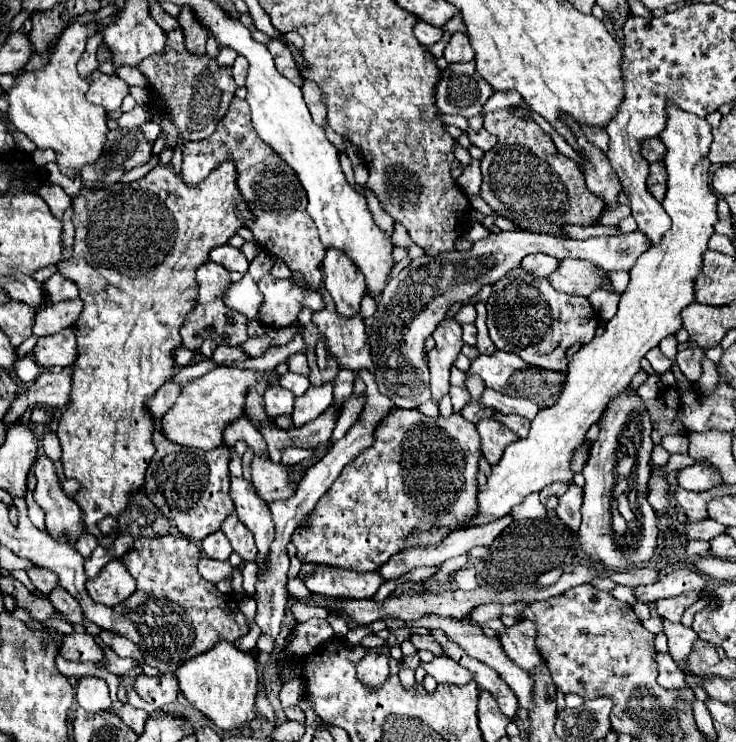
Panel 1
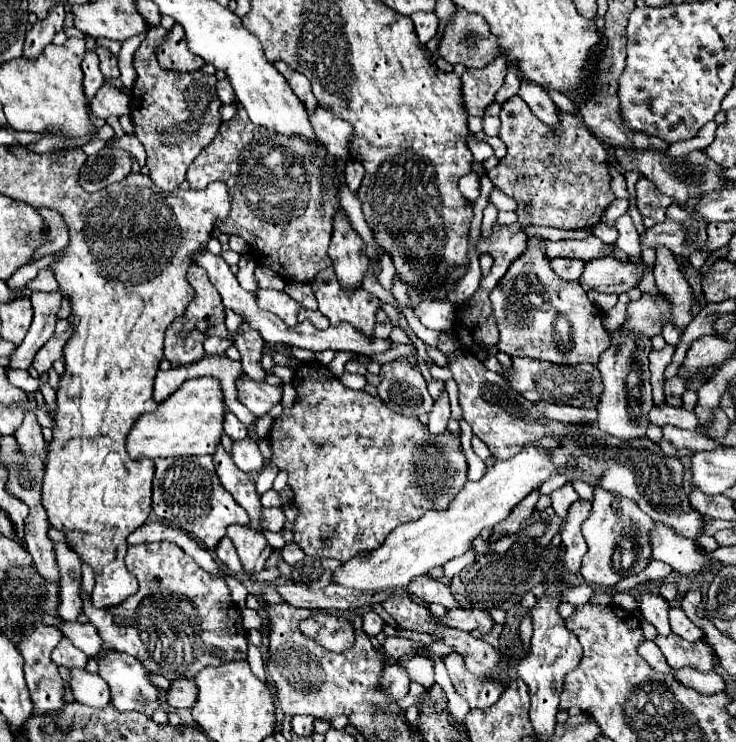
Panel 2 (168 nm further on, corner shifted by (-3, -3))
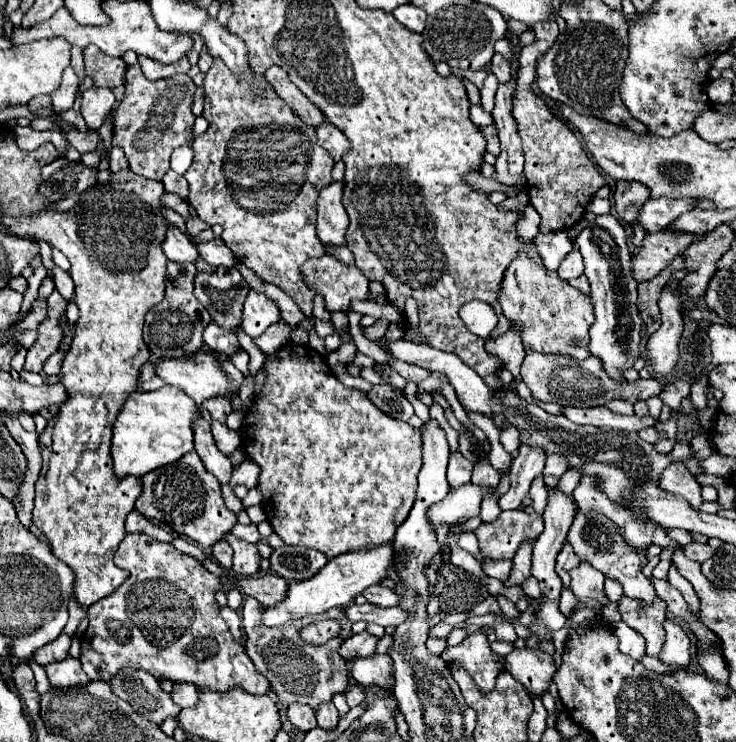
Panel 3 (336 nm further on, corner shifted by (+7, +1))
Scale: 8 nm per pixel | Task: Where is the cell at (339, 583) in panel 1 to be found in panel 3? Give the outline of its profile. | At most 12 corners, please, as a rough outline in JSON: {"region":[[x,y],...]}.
{"region":[[279,547],[271,569],[287,581],[303,581],[327,563],[309,547]]}

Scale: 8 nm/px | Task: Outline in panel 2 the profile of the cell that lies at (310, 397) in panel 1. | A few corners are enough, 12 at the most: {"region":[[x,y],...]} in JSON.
{"region":[[343,373],[339,381],[351,389],[363,389],[365,377]]}

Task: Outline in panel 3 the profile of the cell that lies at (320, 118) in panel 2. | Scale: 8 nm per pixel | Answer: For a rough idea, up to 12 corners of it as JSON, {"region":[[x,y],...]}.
{"region":[[215,59],[187,201],[311,317],[317,191],[351,143]]}

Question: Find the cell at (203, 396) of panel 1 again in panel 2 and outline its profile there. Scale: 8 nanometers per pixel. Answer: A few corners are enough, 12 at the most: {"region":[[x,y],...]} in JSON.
{"region":[[189,379],[127,437],[131,459],[215,455],[223,389]]}

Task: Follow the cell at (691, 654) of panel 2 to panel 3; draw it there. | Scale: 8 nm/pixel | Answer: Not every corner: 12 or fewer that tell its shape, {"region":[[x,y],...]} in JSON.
{"region":[[621,595],[621,621],[645,637],[647,655],[657,657],[666,637],[665,602]]}

